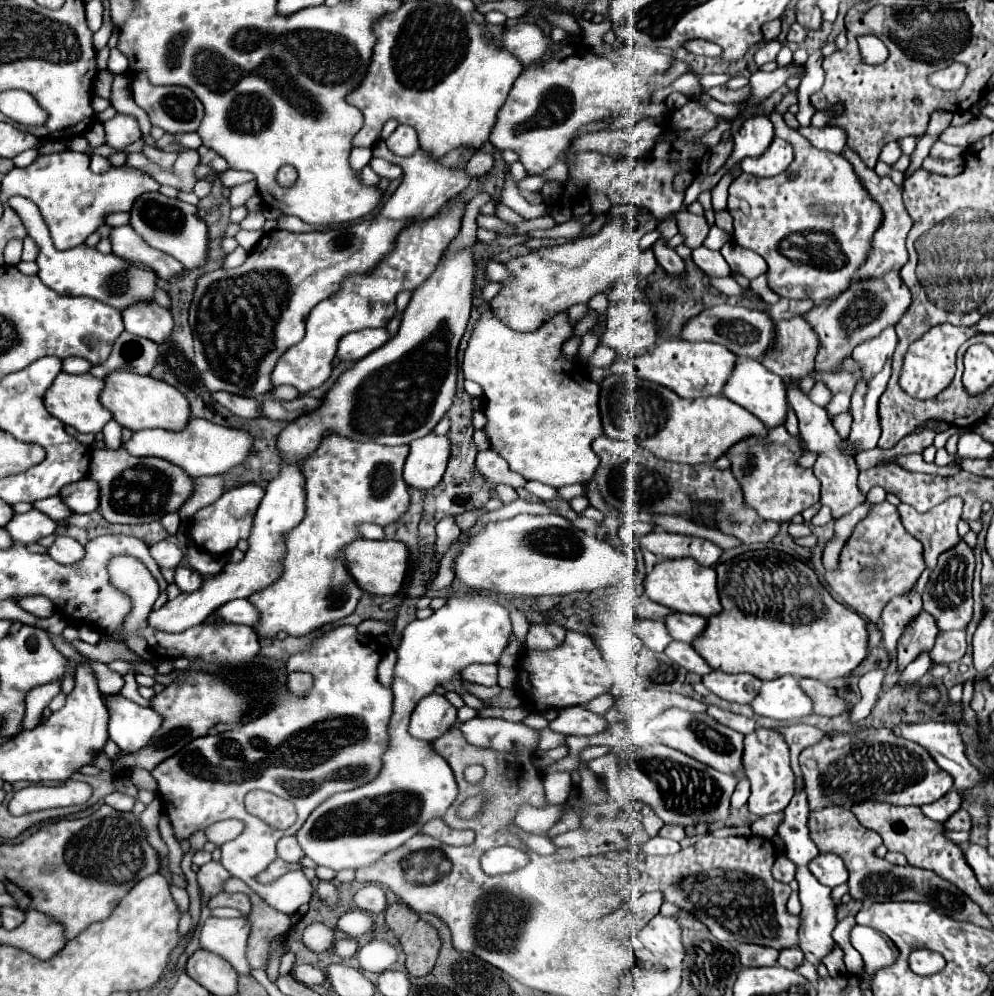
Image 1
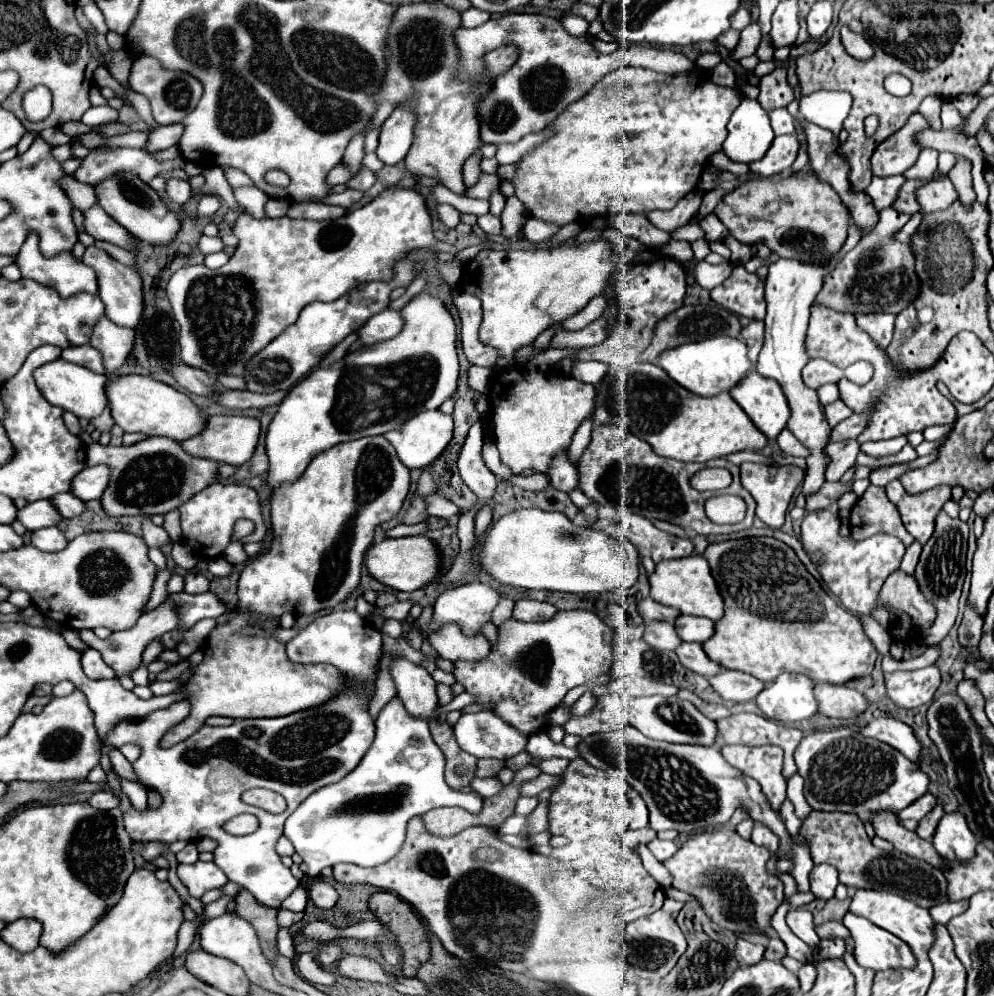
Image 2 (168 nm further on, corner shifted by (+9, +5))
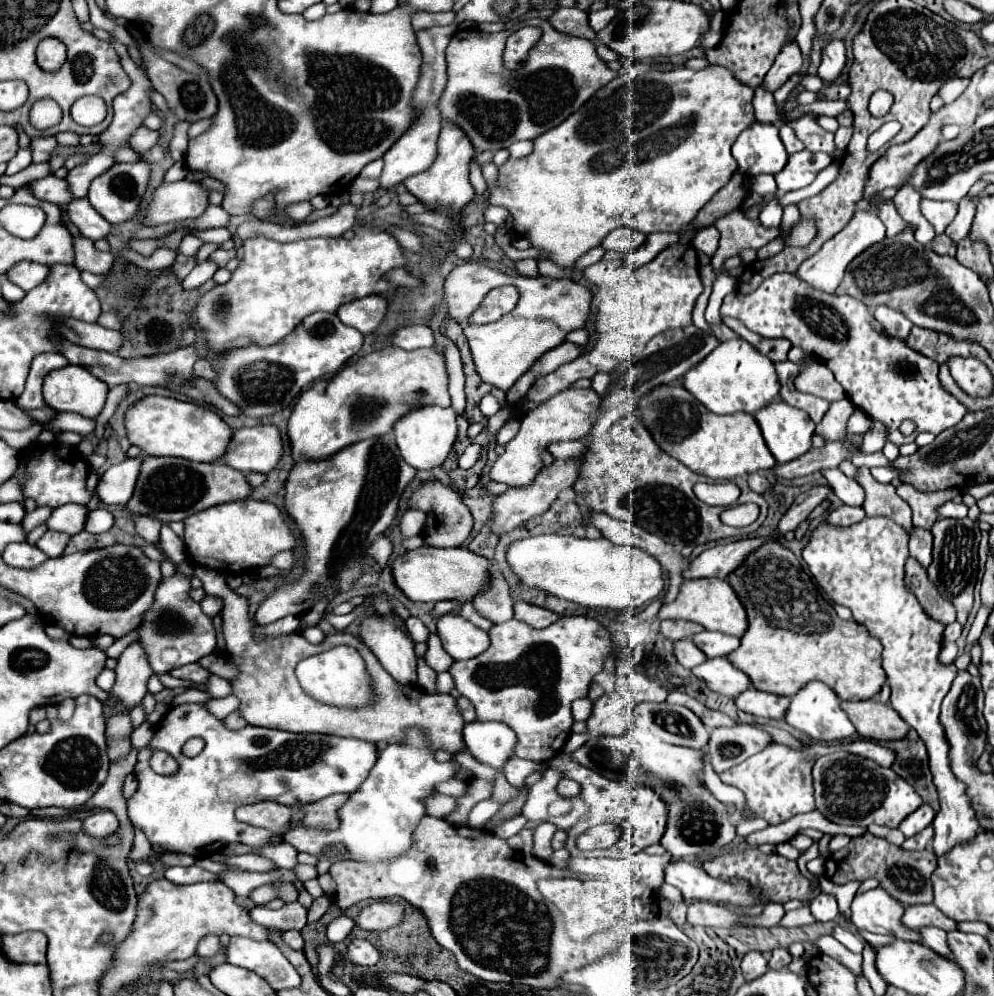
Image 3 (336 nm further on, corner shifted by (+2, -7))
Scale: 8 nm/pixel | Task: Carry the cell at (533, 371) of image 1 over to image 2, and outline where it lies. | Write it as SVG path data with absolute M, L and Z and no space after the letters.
M511 368L497 376L489 390L489 400L501 462L509 466L513 474L521 474L527 468L545 474L557 452L571 444L579 424L593 412L595 386L555 370L529 372Z

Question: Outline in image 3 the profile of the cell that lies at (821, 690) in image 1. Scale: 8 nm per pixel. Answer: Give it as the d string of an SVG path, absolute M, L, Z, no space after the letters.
M848 700L842 702L840 708L844 708L856 732L864 738L894 740L904 738L910 730L890 704L882 704L876 700Z

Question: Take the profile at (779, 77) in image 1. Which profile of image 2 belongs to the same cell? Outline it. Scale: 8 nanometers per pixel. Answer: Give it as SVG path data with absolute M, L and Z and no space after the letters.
M617 68L597 82L581 100L569 104L565 114L549 126L553 134L515 164L517 174L511 180L515 196L533 218L557 226L589 216L671 210L697 186L709 156L721 150L729 116L739 102L741 94L737 90L719 86L705 74L693 70L661 74L647 68Z

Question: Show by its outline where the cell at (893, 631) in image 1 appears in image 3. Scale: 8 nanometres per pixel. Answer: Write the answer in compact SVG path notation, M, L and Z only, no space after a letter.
M914 528L910 534L910 556L918 560L922 568L928 568L932 560L932 532L920 532L920 528Z

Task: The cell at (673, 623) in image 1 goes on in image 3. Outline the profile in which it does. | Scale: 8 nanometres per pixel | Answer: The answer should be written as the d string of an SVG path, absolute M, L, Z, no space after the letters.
M700 632L696 636L692 636L692 642L708 656L708 658L716 658L716 656L726 656L732 650L738 648L740 638L736 636L728 636L722 632Z

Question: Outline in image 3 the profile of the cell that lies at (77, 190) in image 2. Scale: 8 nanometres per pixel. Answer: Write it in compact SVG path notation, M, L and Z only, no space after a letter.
M54 174L46 176L46 178L40 178L40 180L32 182L30 186L32 186L32 192L40 200L48 200L48 202L54 202L58 206L66 206L74 198L70 188L68 188L68 182L66 180L58 180Z

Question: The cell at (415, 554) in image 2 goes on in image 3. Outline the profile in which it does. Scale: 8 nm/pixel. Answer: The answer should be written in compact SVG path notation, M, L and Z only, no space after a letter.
M422 546L408 550L392 562L392 576L396 586L412 602L438 602L438 600L472 600L488 582L492 560L478 556L466 548L434 548Z

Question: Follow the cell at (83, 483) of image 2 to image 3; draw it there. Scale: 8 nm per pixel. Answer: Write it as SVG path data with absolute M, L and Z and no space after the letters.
M126 458L124 462L108 468L96 484L96 496L104 504L126 504L132 496L138 468L140 458Z

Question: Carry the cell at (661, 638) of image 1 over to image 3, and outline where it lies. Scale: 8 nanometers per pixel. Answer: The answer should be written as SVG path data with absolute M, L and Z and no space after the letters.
M688 638L674 642L674 656L684 668L694 668L696 664L702 664L706 660L704 652L700 652Z

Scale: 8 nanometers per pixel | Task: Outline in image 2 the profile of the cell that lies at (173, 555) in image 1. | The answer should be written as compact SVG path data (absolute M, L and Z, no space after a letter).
M143 518L143 540L147 542L147 546L161 548L163 544L169 542L169 536L161 526L155 526L151 518Z

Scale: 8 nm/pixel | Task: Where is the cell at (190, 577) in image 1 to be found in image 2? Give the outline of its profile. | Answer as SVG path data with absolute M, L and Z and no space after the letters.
M189 572L185 576L185 592L189 594L201 594L209 590L209 580L199 572Z

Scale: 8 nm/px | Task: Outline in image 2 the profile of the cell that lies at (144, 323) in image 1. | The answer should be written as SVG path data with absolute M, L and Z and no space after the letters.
M89 246L83 254L83 262L91 266L97 274L99 284L99 298L105 304L105 316L113 320L119 326L135 328L143 318L143 292L141 292L141 276L131 266L125 266L117 260L113 260L105 250Z

